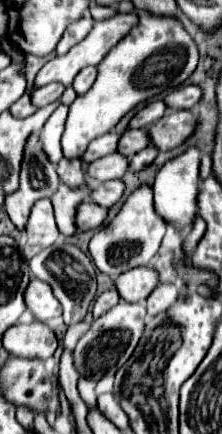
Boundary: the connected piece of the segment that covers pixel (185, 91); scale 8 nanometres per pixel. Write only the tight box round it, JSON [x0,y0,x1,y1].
[164,86,202,110]

